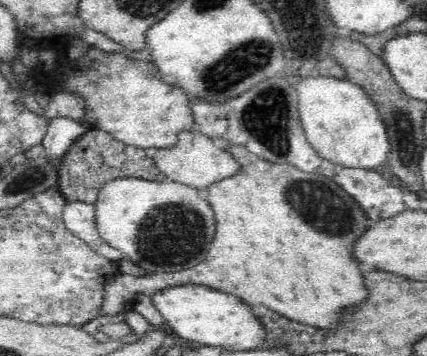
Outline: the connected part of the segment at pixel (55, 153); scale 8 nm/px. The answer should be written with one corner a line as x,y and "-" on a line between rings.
56,116
48,121
44,139
41,144
44,148
44,156
53,160
61,160
64,152
73,144
73,141
87,132
90,126
87,122
77,122
71,117

